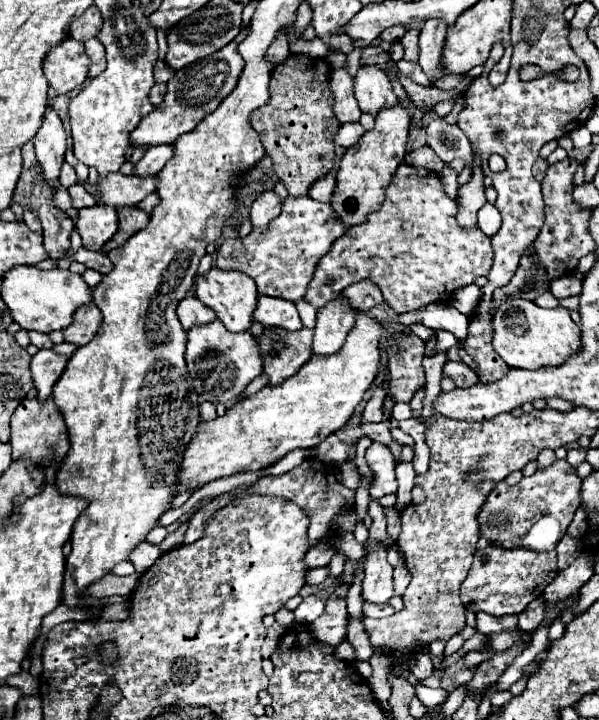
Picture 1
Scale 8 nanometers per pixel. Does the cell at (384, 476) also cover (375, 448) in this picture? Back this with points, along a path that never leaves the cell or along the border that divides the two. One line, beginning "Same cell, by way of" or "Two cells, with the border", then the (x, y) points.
Same cell, by way of (382, 462)

